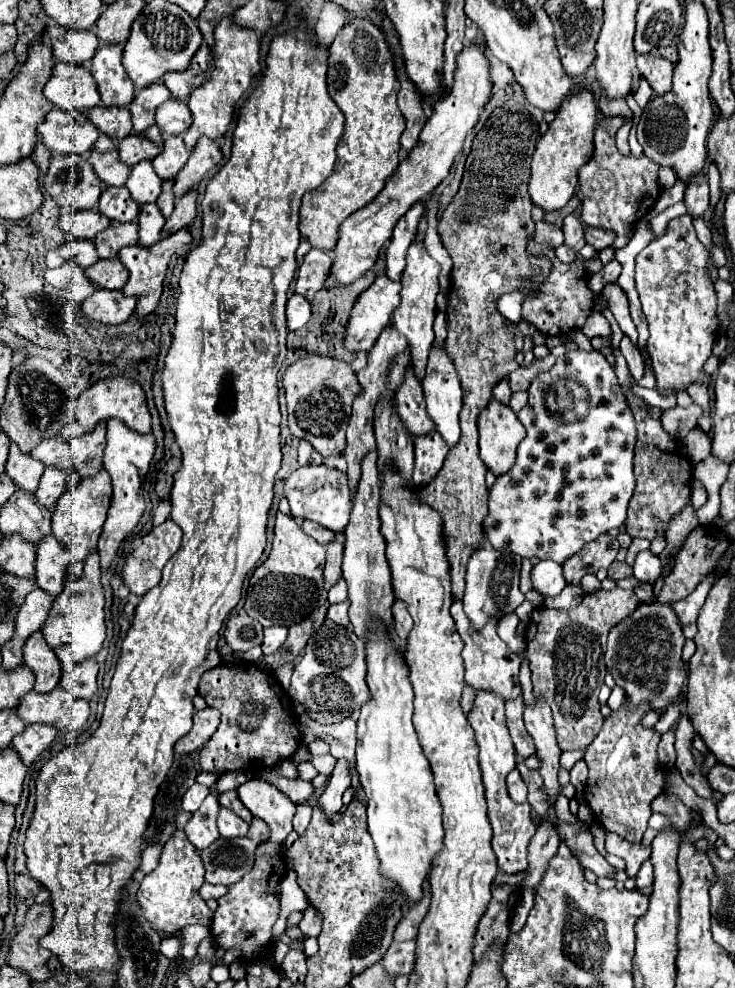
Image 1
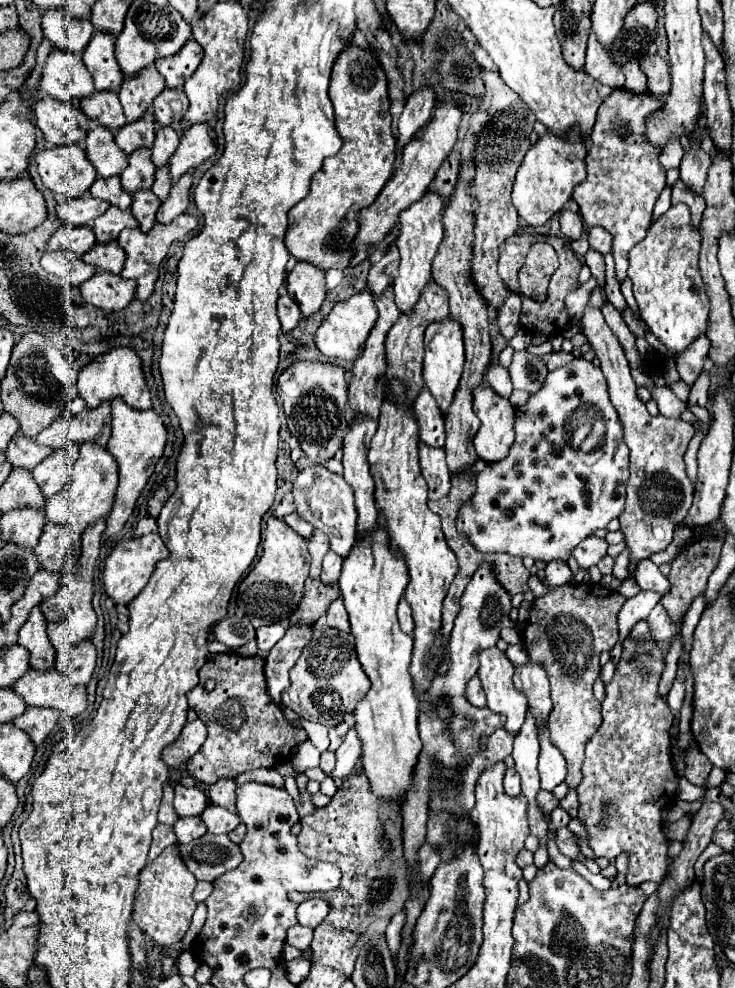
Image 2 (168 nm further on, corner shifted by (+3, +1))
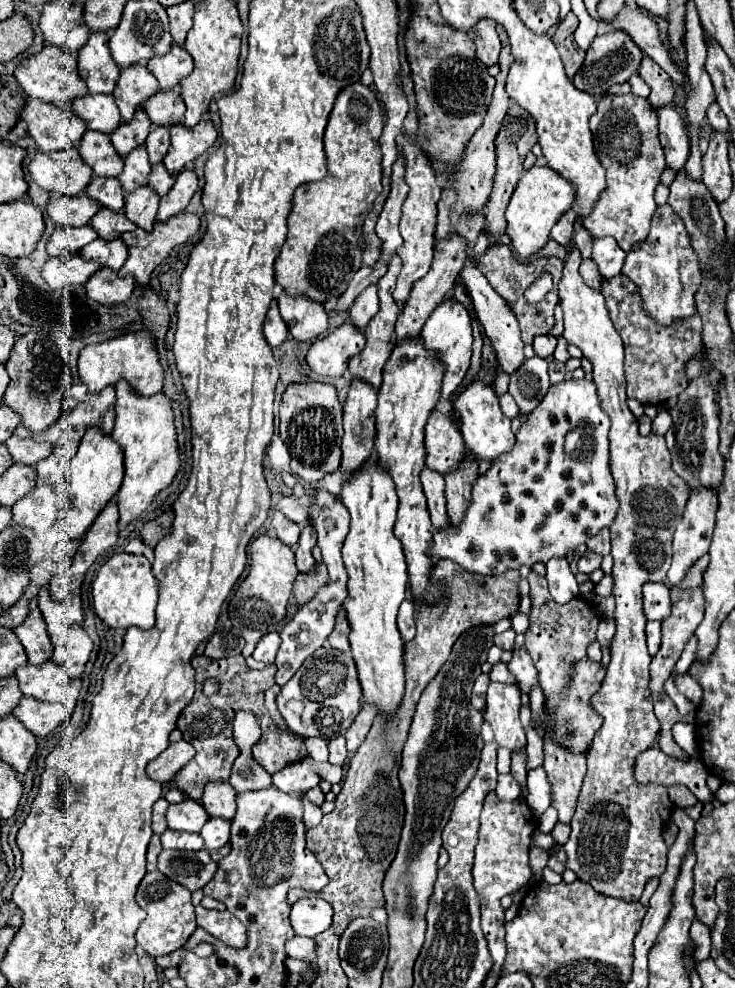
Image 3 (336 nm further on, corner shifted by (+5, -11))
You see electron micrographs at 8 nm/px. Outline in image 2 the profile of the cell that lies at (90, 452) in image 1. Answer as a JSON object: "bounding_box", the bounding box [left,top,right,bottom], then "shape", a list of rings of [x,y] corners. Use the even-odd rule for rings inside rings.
{"bounding_box":[68,402,110,446],"shape":[[[110,402],[100,404],[94,410],[82,410],[68,428],[68,442],[82,446],[84,442],[96,442],[106,446],[110,436]]]}

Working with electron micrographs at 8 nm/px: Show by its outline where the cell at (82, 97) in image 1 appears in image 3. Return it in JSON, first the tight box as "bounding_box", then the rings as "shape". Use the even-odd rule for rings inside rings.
{"bounding_box":[14,44,88,106],"shape":[[[44,44],[40,52],[22,60],[22,64],[14,70],[14,76],[30,98],[38,98],[38,100],[44,100],[56,106],[66,106],[74,98],[88,94],[86,82],[78,76],[76,60],[70,54],[66,54],[62,48],[50,46],[50,44]]]}

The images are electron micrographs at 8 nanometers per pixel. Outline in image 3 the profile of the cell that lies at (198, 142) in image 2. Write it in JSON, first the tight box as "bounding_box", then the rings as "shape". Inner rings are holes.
{"bounding_box":[164,120,216,176],"shape":[[[202,120],[196,126],[188,128],[184,124],[174,124],[170,128],[170,148],[164,156],[166,170],[174,176],[178,174],[188,162],[196,160],[200,154],[204,154],[208,148],[216,142],[216,128],[212,122]]]}

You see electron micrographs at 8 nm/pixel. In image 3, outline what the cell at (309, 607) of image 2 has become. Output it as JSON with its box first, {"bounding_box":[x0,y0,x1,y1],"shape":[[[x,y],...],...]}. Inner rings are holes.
{"bounding_box":[294,562,328,606],"shape":[[[316,562],[314,568],[306,574],[298,574],[296,582],[294,582],[294,600],[296,606],[302,606],[306,600],[310,600],[310,596],[314,596],[314,592],[318,588],[322,588],[322,584],[326,584],[328,580],[328,572],[326,572],[326,564],[324,562]]]}

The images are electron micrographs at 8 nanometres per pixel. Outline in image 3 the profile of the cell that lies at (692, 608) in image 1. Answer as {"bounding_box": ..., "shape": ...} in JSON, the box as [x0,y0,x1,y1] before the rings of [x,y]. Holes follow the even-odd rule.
{"bounding_box":[646,622,660,656],"shape":[[[648,622],[646,624],[646,636],[648,636],[648,652],[650,652],[650,656],[654,656],[660,648],[660,624]]]}

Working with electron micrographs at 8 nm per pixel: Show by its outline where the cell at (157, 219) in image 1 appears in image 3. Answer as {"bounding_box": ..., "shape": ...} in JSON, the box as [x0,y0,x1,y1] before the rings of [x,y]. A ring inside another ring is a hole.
{"bounding_box":[124,186,160,232],"shape":[[[150,186],[136,188],[134,192],[126,194],[126,198],[124,198],[124,214],[136,226],[140,226],[148,232],[156,220],[158,200],[160,200],[160,196]]]}

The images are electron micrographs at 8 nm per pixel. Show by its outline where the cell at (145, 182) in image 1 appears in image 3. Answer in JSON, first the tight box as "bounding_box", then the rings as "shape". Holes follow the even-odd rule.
{"bounding_box":[118,146,152,192],"shape":[[[138,146],[130,152],[130,156],[124,158],[124,170],[118,180],[122,182],[122,188],[126,192],[132,192],[140,186],[148,184],[148,174],[150,174],[152,164],[148,162],[148,152],[144,146]]]}

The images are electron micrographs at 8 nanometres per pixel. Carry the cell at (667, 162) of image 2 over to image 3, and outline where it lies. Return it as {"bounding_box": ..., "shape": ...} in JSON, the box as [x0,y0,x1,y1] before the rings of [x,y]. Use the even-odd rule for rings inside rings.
{"bounding_box":[654,106,690,172],"shape":[[[662,106],[654,110],[658,112],[660,144],[664,148],[666,164],[678,172],[680,168],[684,168],[688,154],[690,154],[690,138],[688,138],[686,124],[682,116],[670,106]]]}

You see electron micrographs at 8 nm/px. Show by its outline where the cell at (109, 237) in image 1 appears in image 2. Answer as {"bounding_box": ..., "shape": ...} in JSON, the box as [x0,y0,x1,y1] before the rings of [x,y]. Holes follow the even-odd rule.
{"bounding_box":[94,206,138,244],"shape":[[[110,206],[104,216],[94,220],[94,234],[98,244],[114,242],[124,228],[138,228],[138,224],[132,212],[120,212],[120,208]]]}

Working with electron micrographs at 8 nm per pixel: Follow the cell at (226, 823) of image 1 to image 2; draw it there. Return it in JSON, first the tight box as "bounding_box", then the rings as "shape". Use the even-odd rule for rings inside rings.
{"bounding_box":[202,804,240,834],"shape":[[[216,804],[206,806],[206,810],[202,812],[202,820],[208,826],[210,834],[228,834],[240,824],[238,814],[232,814],[226,808],[220,808]]]}

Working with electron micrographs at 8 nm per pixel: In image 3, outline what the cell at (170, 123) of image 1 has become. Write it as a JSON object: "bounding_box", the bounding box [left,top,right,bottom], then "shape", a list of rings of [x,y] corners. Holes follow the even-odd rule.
{"bounding_box":[144,90,184,124],"shape":[[[158,90],[144,102],[144,110],[152,124],[180,124],[184,116],[184,102],[178,90]]]}

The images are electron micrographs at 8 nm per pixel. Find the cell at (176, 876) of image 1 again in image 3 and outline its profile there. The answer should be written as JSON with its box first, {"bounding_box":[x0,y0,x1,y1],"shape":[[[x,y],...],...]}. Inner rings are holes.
{"bounding_box":[136,870,196,958],"shape":[[[158,870],[148,872],[142,878],[140,888],[136,892],[136,902],[140,908],[146,910],[146,918],[136,932],[136,944],[142,946],[146,950],[146,954],[150,954],[152,958],[164,956],[164,954],[170,954],[170,952],[182,948],[182,944],[186,944],[190,932],[194,932],[194,928],[196,928],[194,906],[190,902],[190,890],[182,888],[180,884],[174,884],[172,880],[162,876]]]}

